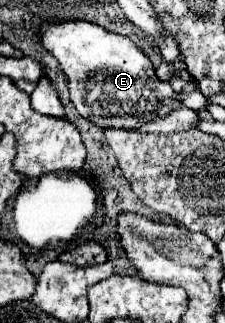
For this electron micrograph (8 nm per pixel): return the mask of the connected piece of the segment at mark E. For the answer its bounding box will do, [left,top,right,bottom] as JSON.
[42,20,182,130]

